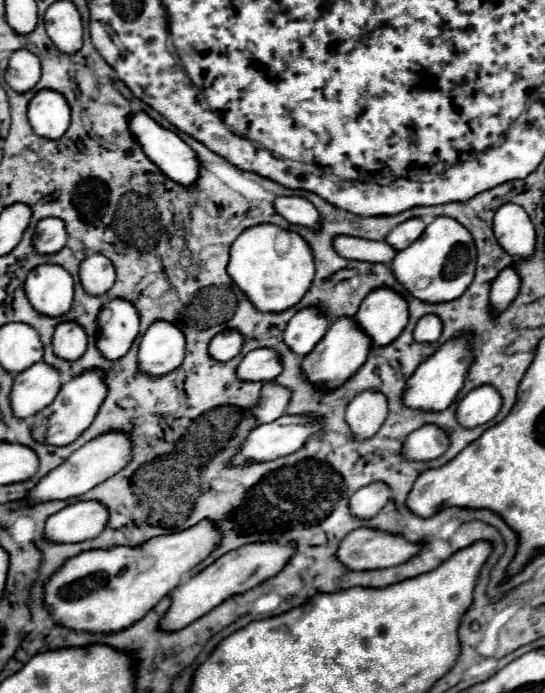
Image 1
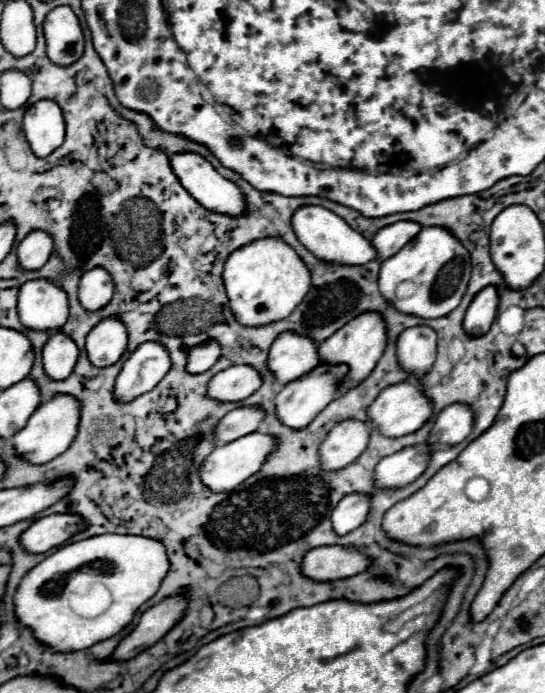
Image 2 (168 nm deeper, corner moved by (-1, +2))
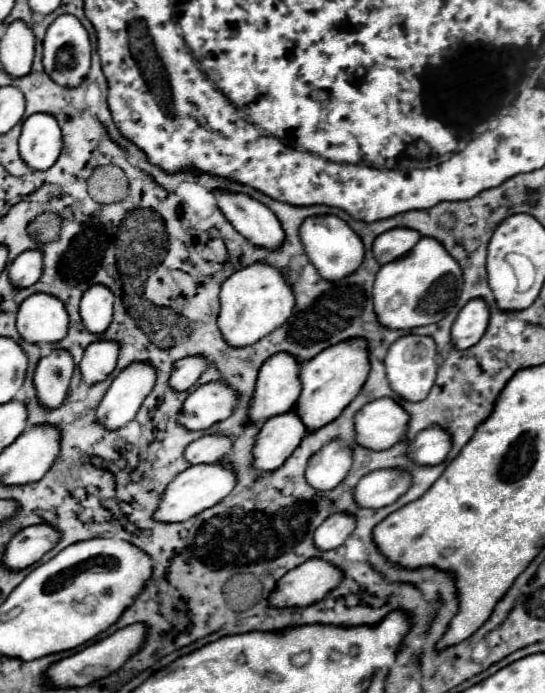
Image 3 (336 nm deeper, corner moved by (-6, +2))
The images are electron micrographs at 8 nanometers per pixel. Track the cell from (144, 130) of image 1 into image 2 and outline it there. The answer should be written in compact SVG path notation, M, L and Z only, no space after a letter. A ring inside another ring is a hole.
M171 153L169 155L169 165L175 173L175 177L181 181L181 185L189 191L189 195L193 199L197 199L203 207L217 211L217 213L227 213L227 215L241 215L245 209L245 199L243 193L239 191L239 187L231 181L227 181L225 177L221 177L213 165L199 153Z

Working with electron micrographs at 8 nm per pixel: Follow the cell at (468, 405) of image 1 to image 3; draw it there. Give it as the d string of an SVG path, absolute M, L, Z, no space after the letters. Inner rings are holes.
M430 427L420 431L414 441L408 445L406 455L412 463L422 467L440 465L450 451L450 435L444 429Z

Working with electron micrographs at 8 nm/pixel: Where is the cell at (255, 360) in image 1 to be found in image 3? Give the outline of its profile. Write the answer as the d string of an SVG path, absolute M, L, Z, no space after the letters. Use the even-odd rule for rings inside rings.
M222 381L206 383L188 395L176 421L188 431L204 431L214 423L230 417L236 401L238 395Z

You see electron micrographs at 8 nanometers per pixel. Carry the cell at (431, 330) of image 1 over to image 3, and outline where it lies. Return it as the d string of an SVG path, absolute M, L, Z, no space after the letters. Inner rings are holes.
M422 335L400 337L390 347L384 363L386 363L386 375L390 381L390 387L400 399L412 401L412 403L426 399L426 395L430 393L430 389L434 385L436 369L438 369L438 353L436 353L436 345L430 337L422 337Z

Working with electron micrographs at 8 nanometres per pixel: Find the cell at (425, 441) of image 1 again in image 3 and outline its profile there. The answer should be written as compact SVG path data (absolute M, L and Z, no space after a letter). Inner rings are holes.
M382 469L364 475L354 487L354 501L366 509L380 509L406 493L410 477L398 469Z

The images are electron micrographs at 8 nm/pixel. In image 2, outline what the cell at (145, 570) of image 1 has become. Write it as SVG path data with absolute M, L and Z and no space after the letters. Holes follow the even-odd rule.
M97 535L85 541L59 547L53 555L33 567L17 587L15 615L29 625L35 637L55 651L79 651L105 641L123 631L135 617L137 609L151 599L169 571L169 557L161 541L139 535ZM53 555L59 555L53 573ZM79 569L95 569L95 579L111 593L111 605L97 617L81 617L69 605L67 583Z

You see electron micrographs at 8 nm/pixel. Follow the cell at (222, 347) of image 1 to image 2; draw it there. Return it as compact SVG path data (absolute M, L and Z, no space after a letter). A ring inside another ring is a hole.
M207 341L201 343L197 347L193 347L189 351L189 363L187 363L187 371L189 373L203 373L207 369L211 369L217 359L221 357L221 345L217 345L217 341Z

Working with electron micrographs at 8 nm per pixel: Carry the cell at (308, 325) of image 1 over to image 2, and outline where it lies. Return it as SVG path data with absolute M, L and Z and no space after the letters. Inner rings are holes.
M281 333L269 351L269 369L279 383L289 383L317 365L317 343L299 333Z

